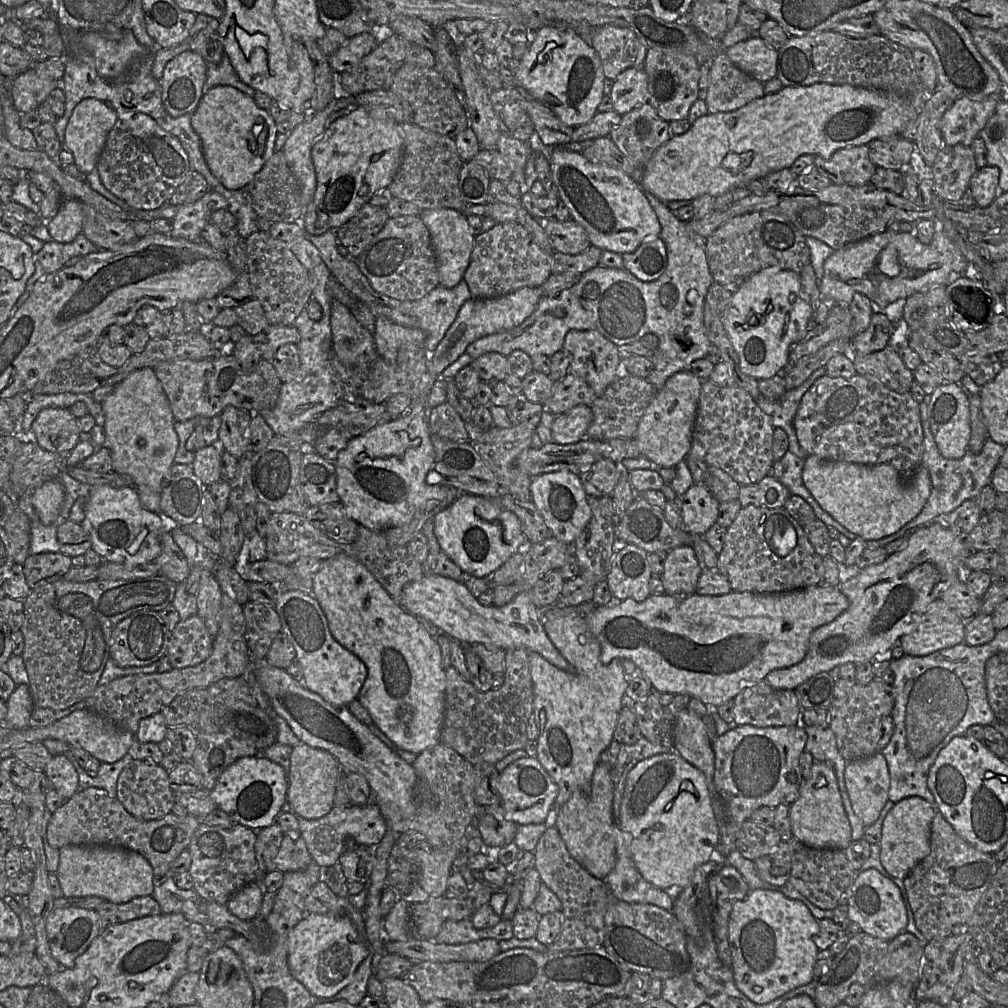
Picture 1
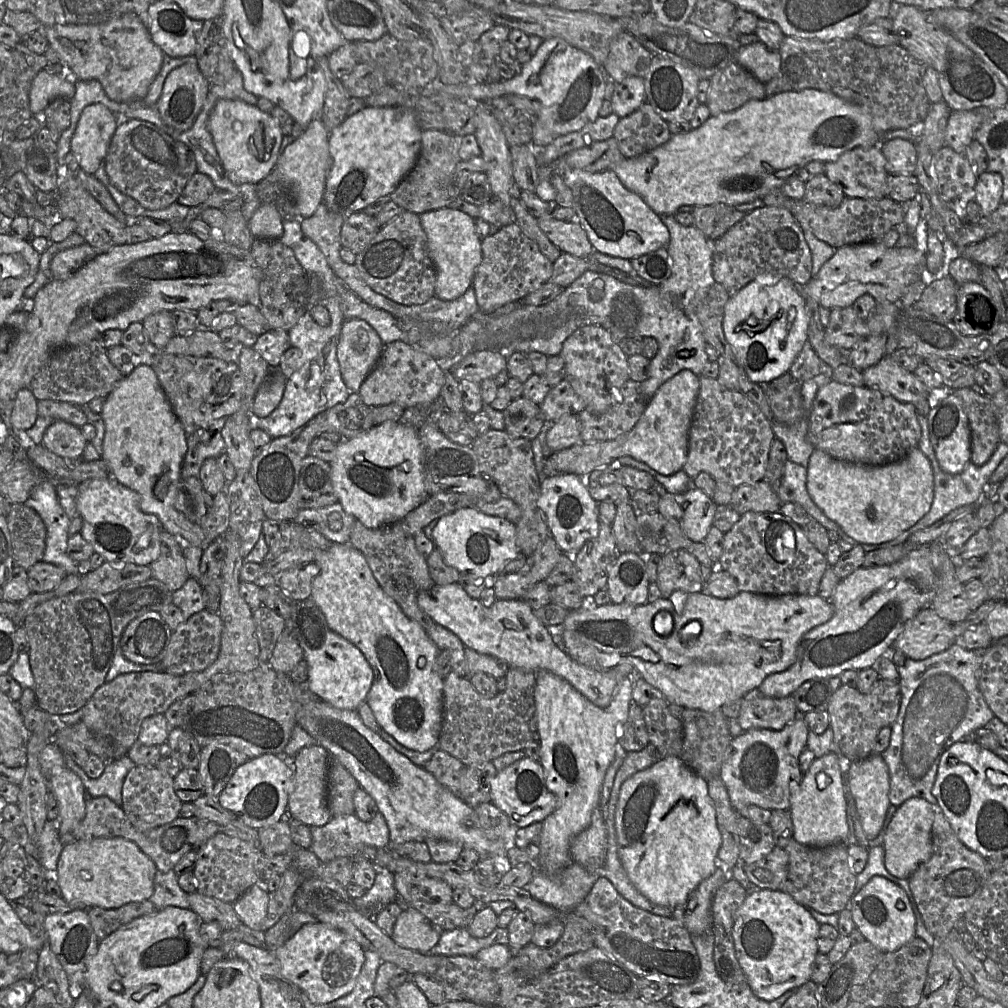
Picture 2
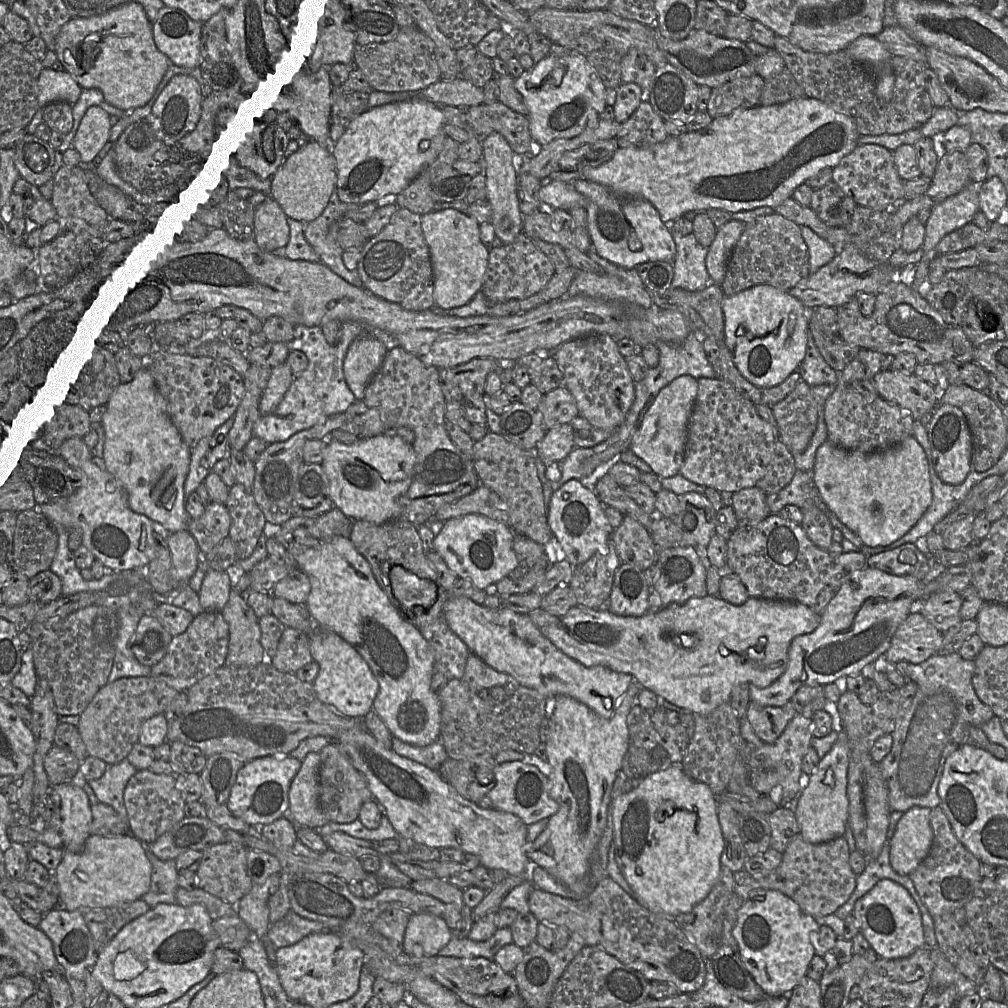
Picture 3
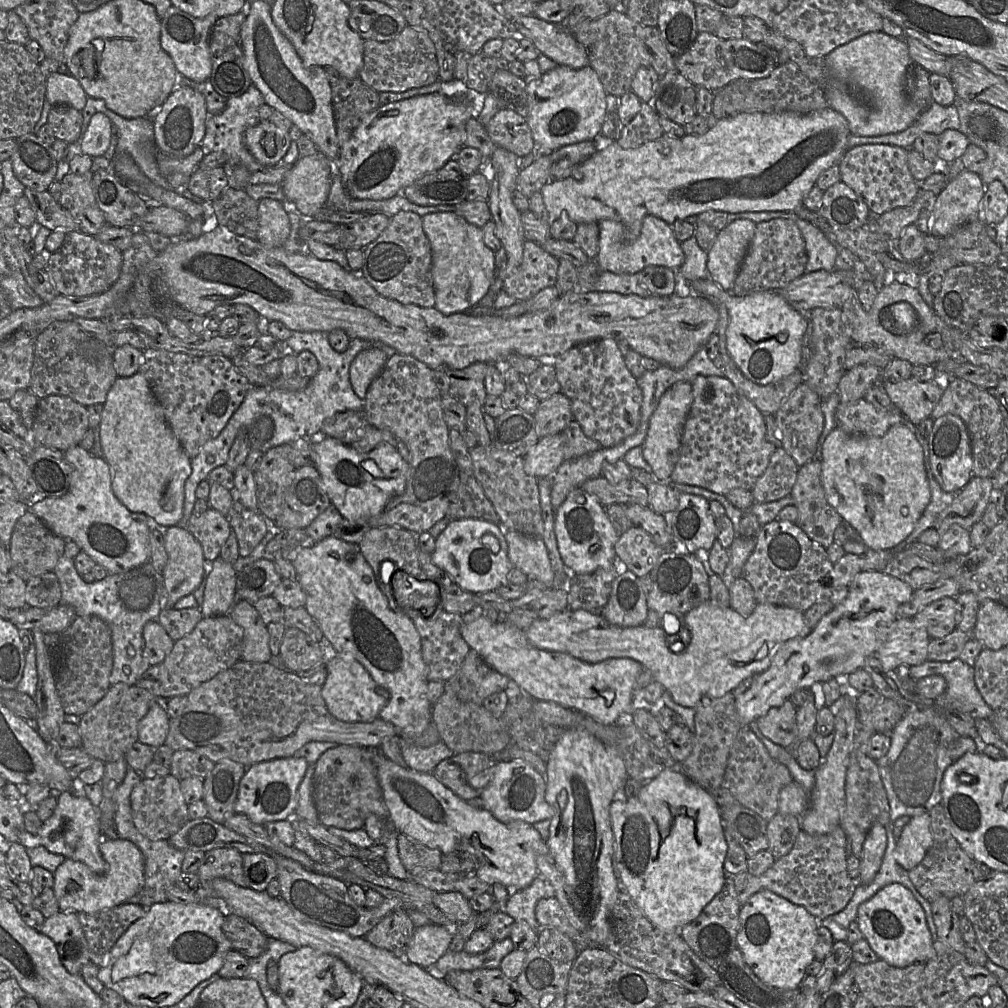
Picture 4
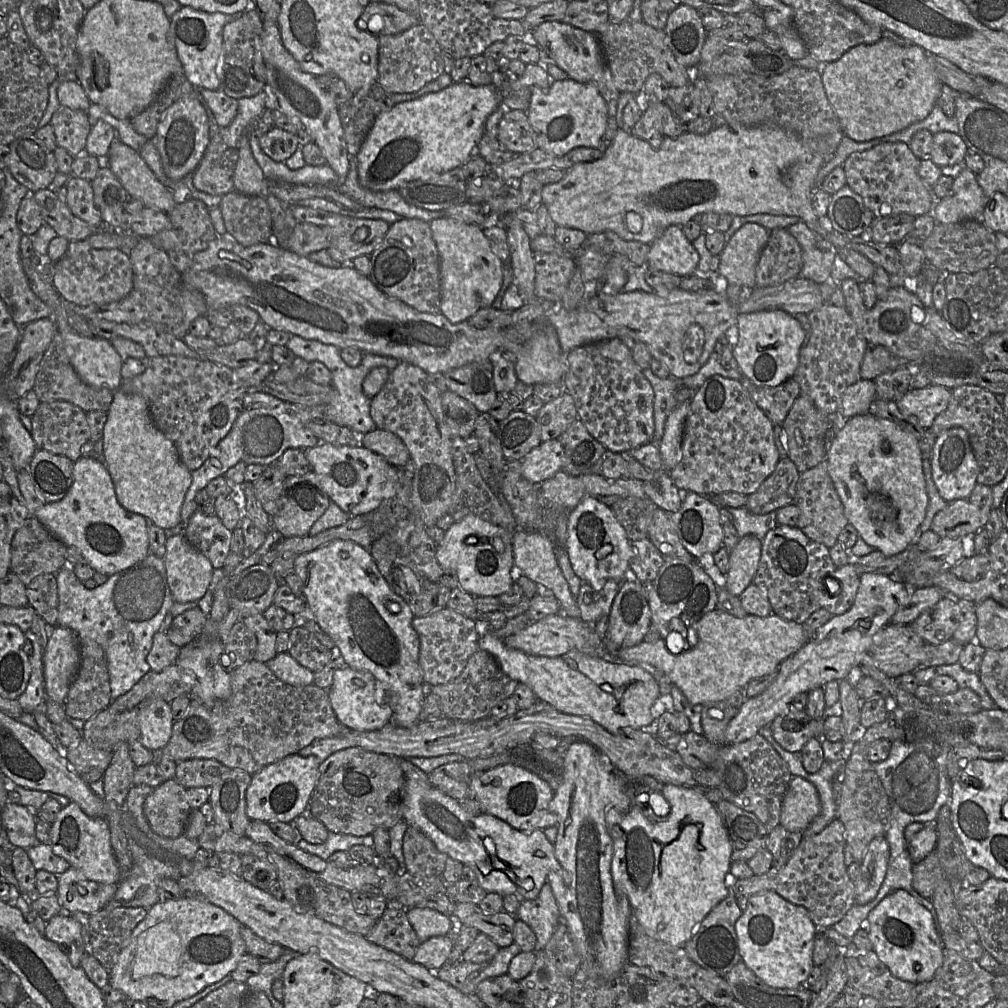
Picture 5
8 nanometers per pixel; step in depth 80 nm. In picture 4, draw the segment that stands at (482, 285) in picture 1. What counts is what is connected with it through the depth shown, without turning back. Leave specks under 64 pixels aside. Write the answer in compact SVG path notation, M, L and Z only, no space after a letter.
M526 240L520 265L511 268L507 264L502 291L518 301L527 301L556 284L558 266L557 258L545 252L539 244Z

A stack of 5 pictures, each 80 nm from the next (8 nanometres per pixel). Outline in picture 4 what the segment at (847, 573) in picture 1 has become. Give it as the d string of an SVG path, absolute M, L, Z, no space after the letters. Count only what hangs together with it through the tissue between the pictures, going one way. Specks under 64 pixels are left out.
M860 571L853 579L847 597L821 618L812 632L804 638L783 643L776 651L770 667L755 677L750 688L735 697L736 710L742 727L767 714L771 708L781 707L797 690L816 690L823 683L837 676L848 676L862 669L865 659L875 655L884 642L890 626L898 618L898 608L911 598L914 589L906 582L881 571Z

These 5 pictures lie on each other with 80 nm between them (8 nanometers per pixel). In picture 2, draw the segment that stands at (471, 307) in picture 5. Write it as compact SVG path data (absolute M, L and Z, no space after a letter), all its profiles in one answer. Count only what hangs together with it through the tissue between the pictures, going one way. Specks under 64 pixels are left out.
M451 208L424 212L419 218L436 269L435 296L445 301L455 300L472 286L475 270L482 261L481 240L475 231L475 219Z

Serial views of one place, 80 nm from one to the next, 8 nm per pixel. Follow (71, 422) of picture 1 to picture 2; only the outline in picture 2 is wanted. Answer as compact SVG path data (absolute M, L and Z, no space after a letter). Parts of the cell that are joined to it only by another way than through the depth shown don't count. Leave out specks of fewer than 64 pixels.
M55 420L46 429L41 444L64 459L80 460L87 442L80 428Z

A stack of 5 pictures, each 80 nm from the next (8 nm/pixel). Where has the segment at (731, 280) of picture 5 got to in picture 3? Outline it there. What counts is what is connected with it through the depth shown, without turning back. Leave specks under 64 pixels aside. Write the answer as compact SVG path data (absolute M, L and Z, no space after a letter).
M732 219L718 228L706 257L711 282L721 285L726 274L729 256L745 229L745 223Z

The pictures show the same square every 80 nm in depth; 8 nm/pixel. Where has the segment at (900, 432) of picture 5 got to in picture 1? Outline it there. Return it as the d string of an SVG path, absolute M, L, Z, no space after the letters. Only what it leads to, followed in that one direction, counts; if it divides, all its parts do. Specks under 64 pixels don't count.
M812 454L804 460L802 478L818 504L848 531L864 540L887 537L912 521L922 511L932 489L930 473L922 465L908 482L904 482L889 464L830 461Z

